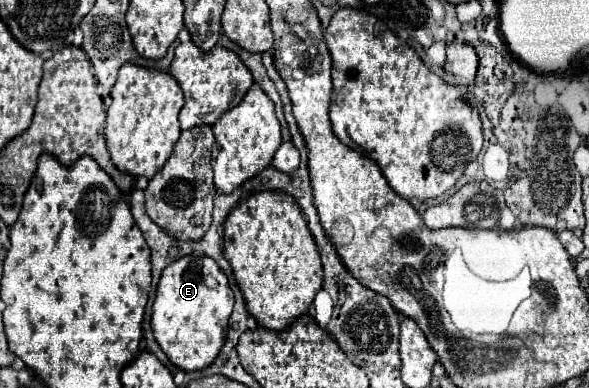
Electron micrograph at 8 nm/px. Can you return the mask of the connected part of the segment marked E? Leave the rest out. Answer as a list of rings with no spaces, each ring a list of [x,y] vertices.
[[[197,254],[183,256],[163,270],[157,286],[151,316],[155,340],[177,368],[201,370],[215,360],[227,338],[227,322],[233,304],[229,280],[213,258]]]

